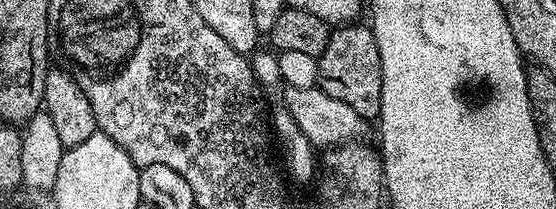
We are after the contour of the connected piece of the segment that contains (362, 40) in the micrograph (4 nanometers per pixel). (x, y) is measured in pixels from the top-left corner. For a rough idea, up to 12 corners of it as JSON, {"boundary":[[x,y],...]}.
{"boundary":[[365,23],[331,31],[324,94],[377,121],[384,77]]}

